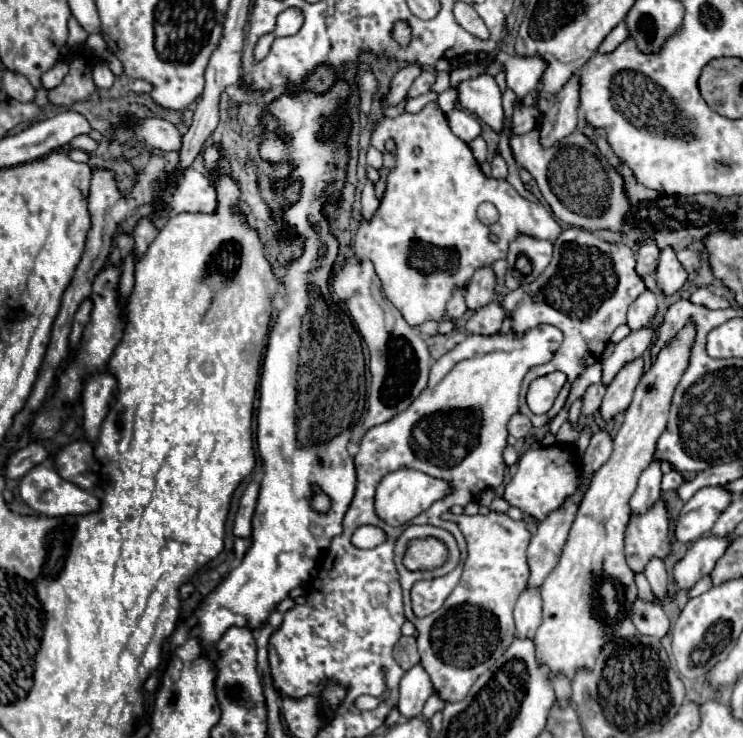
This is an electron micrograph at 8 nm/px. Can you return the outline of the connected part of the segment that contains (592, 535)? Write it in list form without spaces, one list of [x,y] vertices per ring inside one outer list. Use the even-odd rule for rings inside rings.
[[[690,321],[684,325],[684,329],[680,329],[680,333],[676,333],[666,343],[666,347],[660,349],[660,353],[656,355],[650,369],[642,375],[642,379],[634,391],[632,403],[624,411],[624,421],[614,437],[614,451],[612,451],[610,459],[594,473],[590,487],[588,487],[584,499],[580,501],[580,507],[578,507],[576,519],[572,523],[568,541],[566,541],[562,555],[560,555],[560,561],[552,569],[552,573],[548,575],[548,579],[544,581],[544,585],[540,589],[542,625],[534,637],[534,645],[536,645],[536,659],[540,665],[548,667],[550,679],[554,679],[556,675],[566,675],[572,681],[578,671],[594,669],[596,657],[608,641],[612,641],[616,637],[626,639],[626,637],[636,635],[636,627],[630,619],[632,605],[636,601],[636,583],[634,583],[634,571],[628,567],[626,555],[624,555],[624,531],[626,531],[626,525],[630,521],[628,501],[636,491],[640,473],[650,465],[650,461],[654,457],[658,437],[666,429],[670,401],[672,401],[672,395],[674,395],[678,381],[682,379],[684,371],[688,369],[690,349],[694,345],[694,339],[696,339],[696,325]]]

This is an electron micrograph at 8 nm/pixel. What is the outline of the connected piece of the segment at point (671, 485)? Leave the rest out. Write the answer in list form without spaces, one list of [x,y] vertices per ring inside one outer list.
[[[672,469],[670,472],[663,475],[661,489],[663,491],[676,490],[679,486],[682,485],[682,483],[684,483],[684,481],[685,480],[682,475],[675,469]]]

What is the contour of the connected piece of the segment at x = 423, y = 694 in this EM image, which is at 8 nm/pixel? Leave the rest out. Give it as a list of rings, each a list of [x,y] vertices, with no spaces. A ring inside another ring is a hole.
[[[418,663],[412,669],[408,669],[400,681],[400,701],[398,709],[404,717],[416,717],[422,713],[422,707],[426,699],[434,693],[430,675],[424,671],[424,667]]]

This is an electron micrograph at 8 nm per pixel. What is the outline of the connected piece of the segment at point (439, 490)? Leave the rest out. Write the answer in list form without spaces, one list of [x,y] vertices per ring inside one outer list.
[[[398,469],[388,473],[376,487],[376,497],[374,497],[374,507],[376,507],[376,515],[386,521],[392,527],[400,527],[404,523],[408,523],[410,519],[414,519],[416,515],[420,515],[422,511],[430,509],[432,503],[448,497],[452,493],[452,487],[448,481],[444,479],[436,479],[432,475],[426,475],[422,471],[416,469]]]

